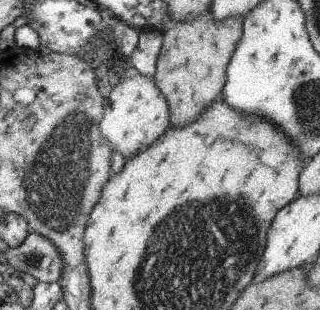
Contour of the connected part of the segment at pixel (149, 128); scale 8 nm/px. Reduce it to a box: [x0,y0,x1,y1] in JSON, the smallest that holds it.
[98,72,168,159]

